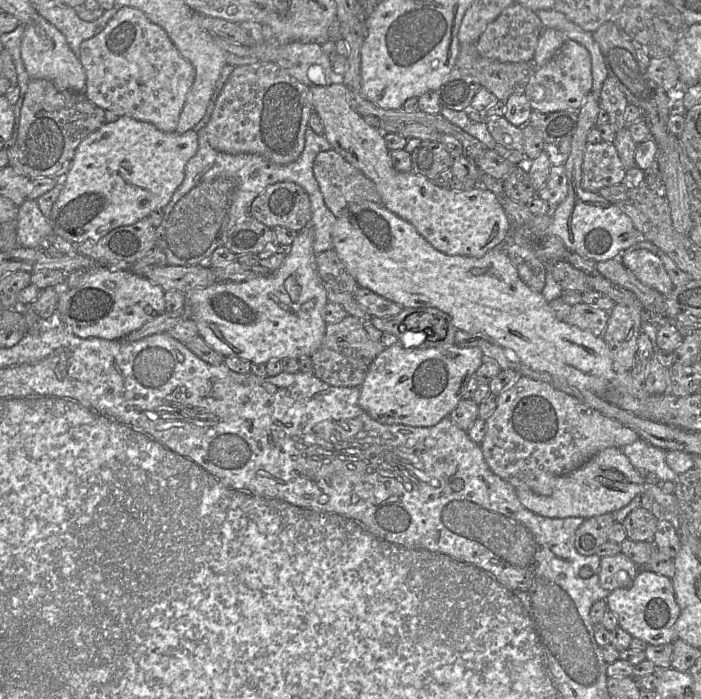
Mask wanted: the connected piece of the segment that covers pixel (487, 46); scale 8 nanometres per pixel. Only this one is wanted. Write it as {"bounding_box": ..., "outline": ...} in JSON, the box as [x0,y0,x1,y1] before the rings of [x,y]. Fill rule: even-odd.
{"bounding_box":[475,2,544,62],"outline":[[[518,2],[505,8],[488,26],[475,43],[478,53],[499,62],[531,62],[544,27],[537,14]]]}

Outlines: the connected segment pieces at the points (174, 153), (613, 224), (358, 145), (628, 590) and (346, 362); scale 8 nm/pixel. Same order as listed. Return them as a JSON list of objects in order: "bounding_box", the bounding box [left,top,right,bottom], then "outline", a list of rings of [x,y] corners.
[{"bounding_box":[49,116,198,244],"outline":[[[128,116],[104,123],[81,141],[63,177],[63,189],[49,217],[54,234],[73,244],[98,240],[115,228],[131,225],[151,212],[164,208],[182,184],[186,165],[197,153],[198,146],[198,134],[193,129],[183,134],[162,132],[149,122]]]},{"bounding_box":[547,90,644,262],"outline":[[[591,90],[578,109],[578,123],[571,138],[571,151],[563,164],[567,175],[567,196],[556,208],[551,208],[547,213],[552,218],[551,231],[562,240],[565,247],[570,252],[578,253],[596,262],[620,256],[644,239],[636,230],[632,220],[615,204],[610,203],[600,194],[586,191],[581,187],[581,166],[588,143],[587,134],[591,128],[596,127],[598,113],[599,96],[595,96]]]},{"bounding_box":[310,82,510,258],"outline":[[[334,82],[325,86],[310,87],[312,110],[321,118],[324,136],[332,148],[347,162],[359,169],[376,186],[381,202],[389,211],[411,223],[417,232],[434,248],[448,255],[481,258],[497,245],[502,244],[510,230],[510,220],[496,195],[486,188],[456,191],[439,187],[422,174],[398,172],[395,170],[380,129],[369,126],[350,105],[343,83]]]},{"bounding_box":[605,567,680,645],"outline":[[[642,567],[629,586],[611,591],[605,600],[607,608],[616,615],[618,625],[632,637],[651,645],[673,643],[677,639],[675,623],[680,608],[675,598],[672,579]]]},{"bounding_box":[310,315,385,387],"outline":[[[348,315],[339,323],[325,325],[323,340],[310,356],[313,375],[331,386],[360,387],[369,367],[385,349],[379,340],[368,336],[364,321]]]}]

